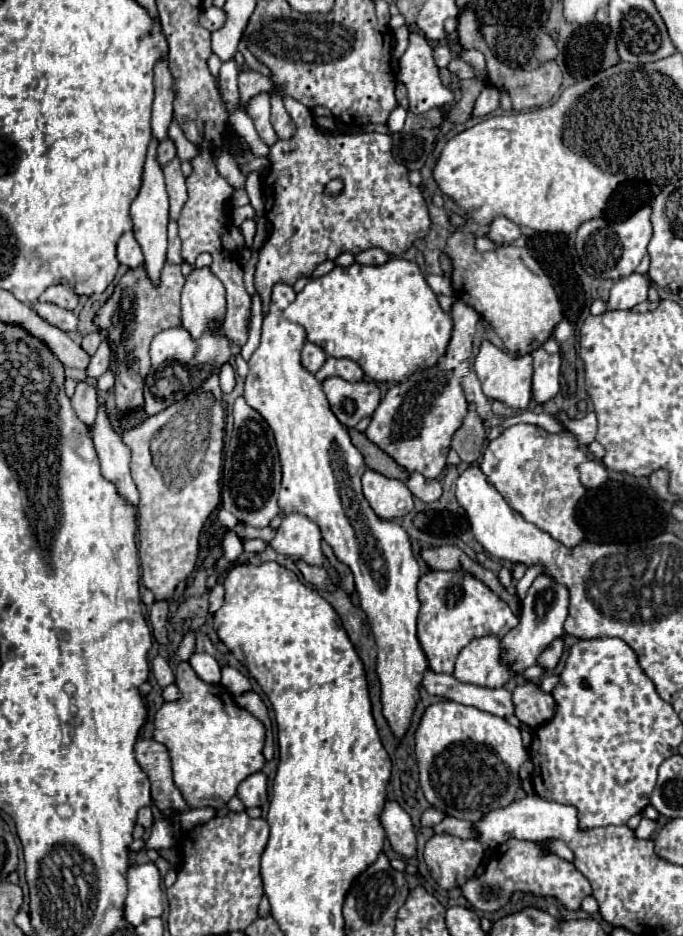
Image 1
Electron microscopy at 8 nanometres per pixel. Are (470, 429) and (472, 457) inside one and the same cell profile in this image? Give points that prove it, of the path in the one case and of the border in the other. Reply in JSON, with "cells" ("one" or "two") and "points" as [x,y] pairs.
{"cells":"one","points":[[470,443]]}

